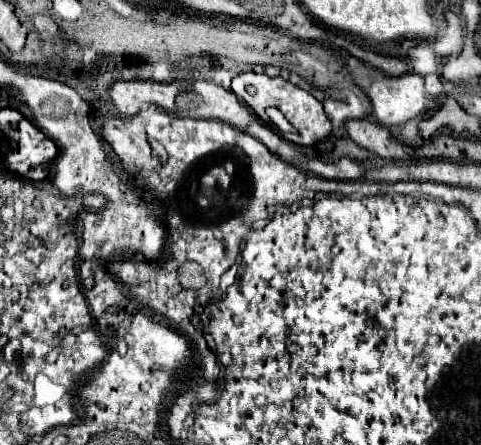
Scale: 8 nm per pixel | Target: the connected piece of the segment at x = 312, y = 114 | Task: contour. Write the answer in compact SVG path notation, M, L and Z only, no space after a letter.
M239 73L233 83L231 83L231 91L241 99L245 101L263 121L265 121L265 109L275 105L283 115L285 119L299 131L297 135L293 135L293 139L287 139L295 145L313 145L315 141L321 141L325 139L329 133L331 133L331 123L323 111L323 103L317 101L311 93L303 91L301 87L295 87L291 81L287 79L281 79L281 77L269 77L265 73Z

